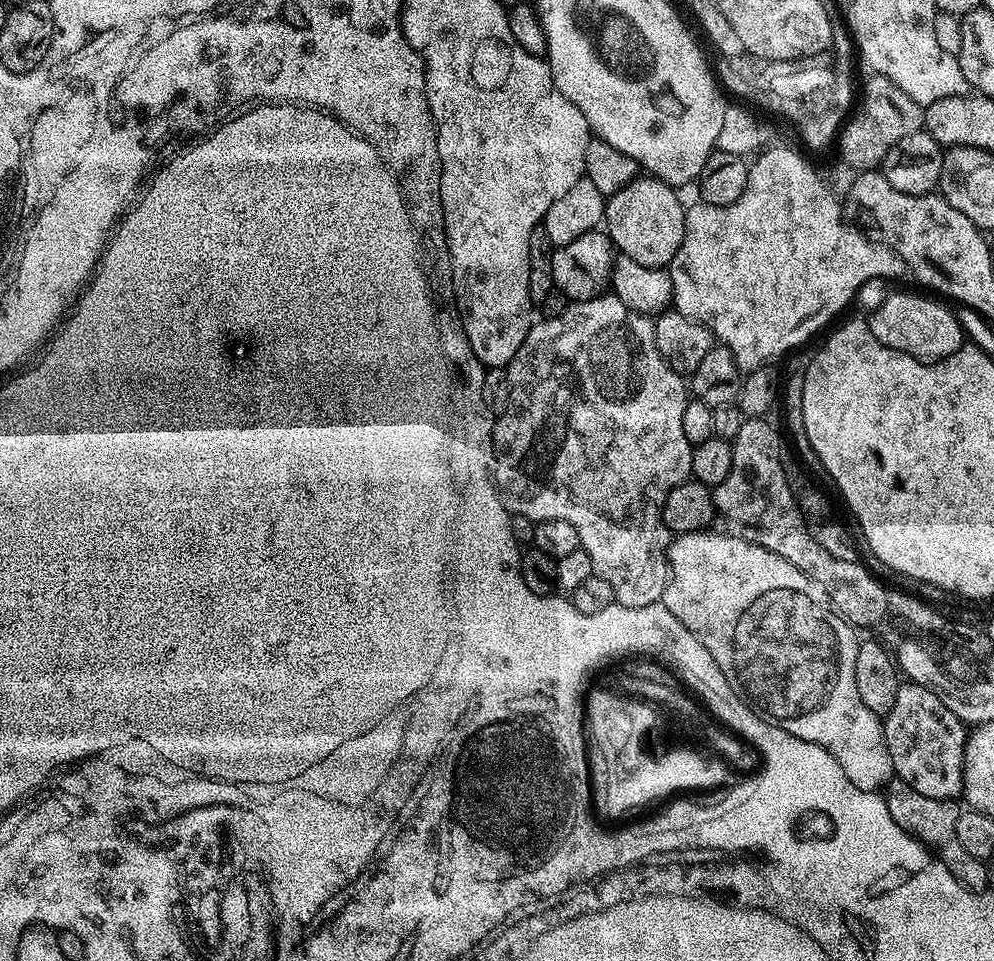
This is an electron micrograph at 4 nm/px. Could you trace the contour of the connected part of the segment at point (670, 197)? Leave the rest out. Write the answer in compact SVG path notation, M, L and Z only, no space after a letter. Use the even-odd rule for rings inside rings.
M644 174L607 197L603 223L606 235L619 255L629 256L634 262L651 268L664 268L672 263L678 246L682 246L686 211L686 204L676 197L676 192L673 185Z

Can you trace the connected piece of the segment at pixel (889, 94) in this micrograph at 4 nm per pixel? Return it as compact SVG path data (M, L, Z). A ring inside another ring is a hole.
M872 74L867 78L864 97L859 97L858 107L838 132L840 152L845 162L856 168L852 170L872 170L883 165L886 154L899 140L906 138L906 134L914 134L924 128L924 108L914 102L910 94L904 93L885 76Z

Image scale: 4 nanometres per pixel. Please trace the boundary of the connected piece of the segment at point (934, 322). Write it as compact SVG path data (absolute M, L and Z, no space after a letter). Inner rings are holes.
M893 291L892 314L902 314L904 324L894 324L894 318L890 320L892 324L868 324L866 329L870 330L876 344L880 348L888 348L888 352L896 352L896 356L915 356L916 359L926 362L927 360L938 360L938 358L953 358L962 348L962 344L968 341L969 337L964 332L964 328L943 308L940 304L935 304L932 300L919 300L916 296L907 296L904 292ZM917 316L920 324L912 325L912 320Z

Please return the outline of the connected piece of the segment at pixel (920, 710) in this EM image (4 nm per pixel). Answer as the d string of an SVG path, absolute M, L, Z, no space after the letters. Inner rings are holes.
M916 694L913 700L908 698L901 699L900 703L896 705L896 711L891 713L890 720L896 723L896 736L889 735L887 737L888 749L890 750L890 758L892 759L893 773L901 780L906 782L914 790L918 790L918 794L926 794L926 798L938 798L939 800L956 800L964 791L964 748L968 745L968 738L970 735L969 729L966 727L963 720L959 720L944 703L939 700L935 694L928 694L928 697L924 697L924 694Z

